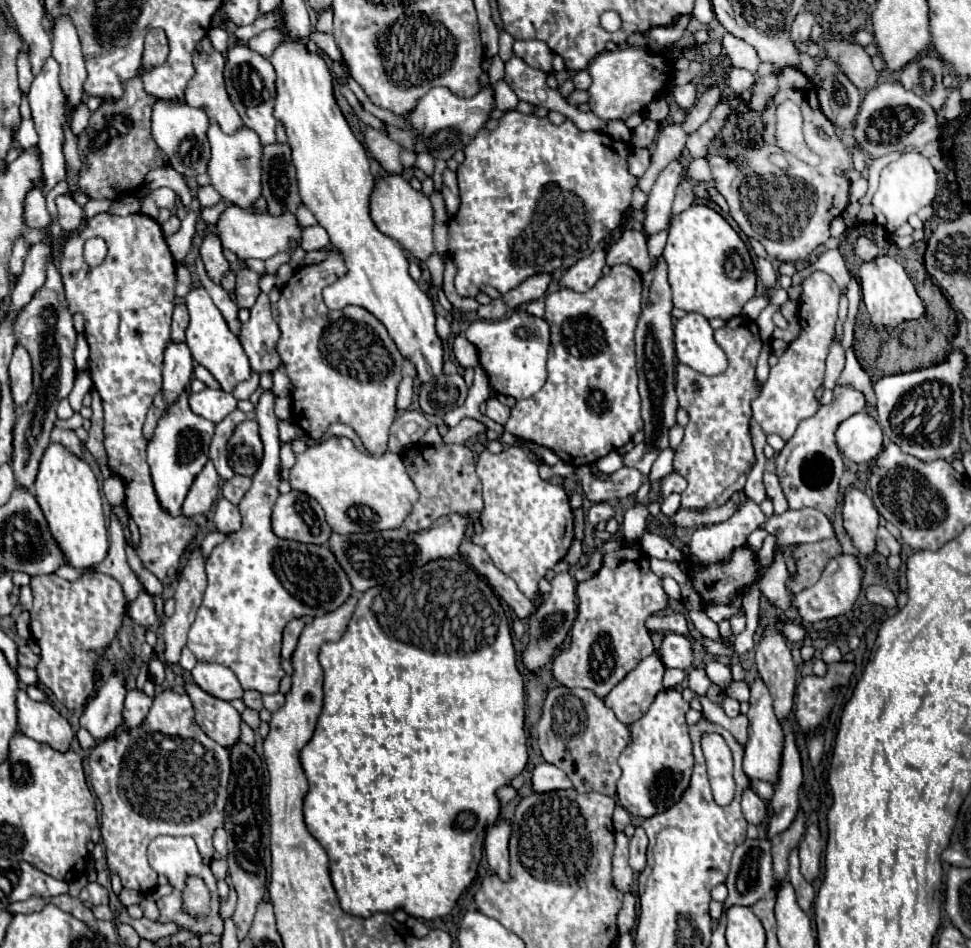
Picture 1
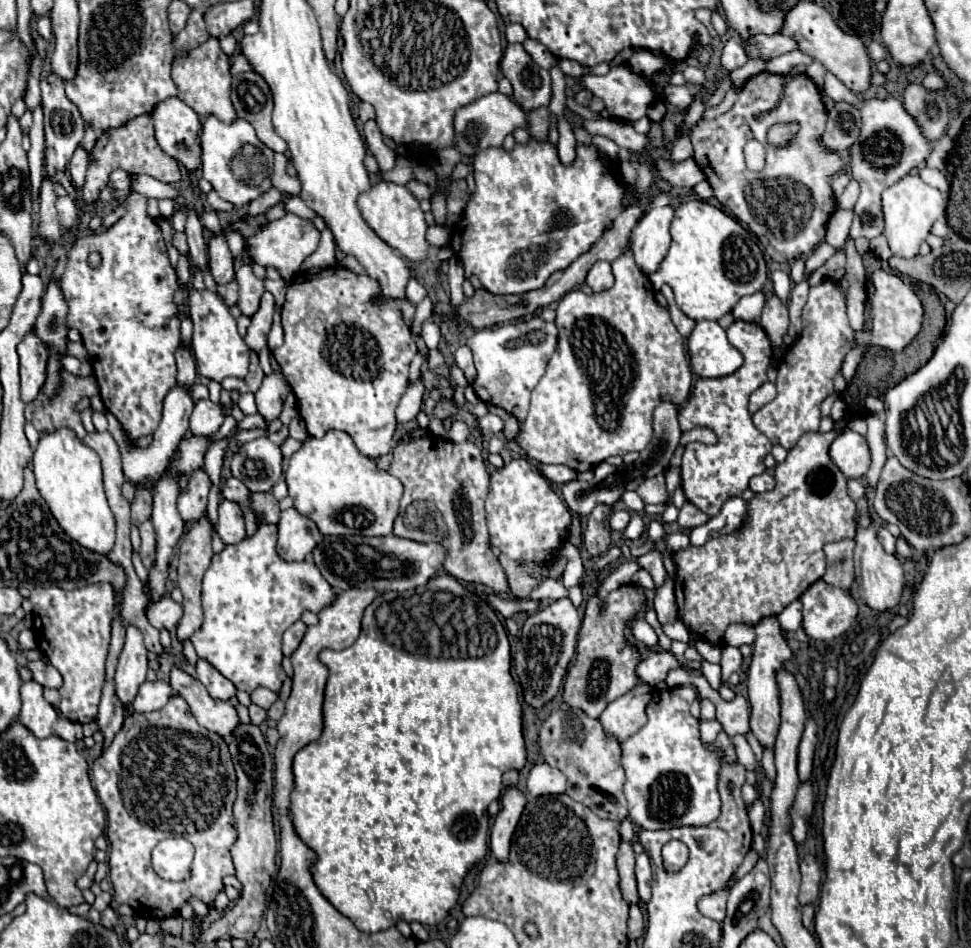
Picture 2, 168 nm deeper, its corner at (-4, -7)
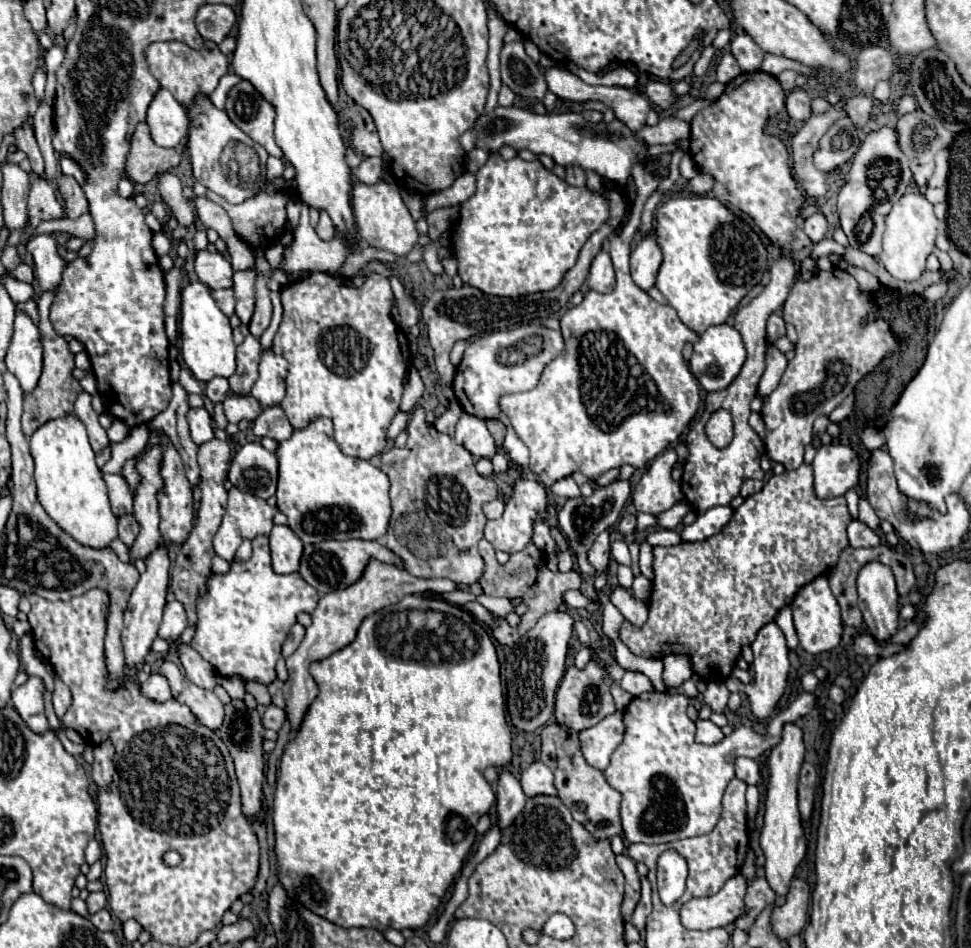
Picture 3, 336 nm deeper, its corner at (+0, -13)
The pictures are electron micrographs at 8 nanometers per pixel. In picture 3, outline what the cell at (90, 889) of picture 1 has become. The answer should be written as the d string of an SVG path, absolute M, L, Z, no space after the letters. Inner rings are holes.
M96 892L96 894L90 894L90 896L88 896L86 904L88 904L88 912L90 912L90 914L96 914L98 910L106 908L108 900L106 900L106 894L104 894L104 892Z

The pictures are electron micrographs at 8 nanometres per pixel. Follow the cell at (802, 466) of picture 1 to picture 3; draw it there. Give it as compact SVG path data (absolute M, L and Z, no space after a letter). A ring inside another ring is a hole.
M804 462L800 468L796 468L796 470L786 470L786 472L780 474L780 476L774 474L774 476L764 484L764 488L762 488L760 492L748 496L748 498L744 500L744 504L734 510L734 516L730 518L730 522L728 522L728 524L722 528L722 532L718 532L716 536L706 538L706 540L702 540L702 542L680 542L680 544L670 546L670 548L662 548L662 546L654 548L654 574L656 574L656 578L654 578L652 596L650 596L650 602L648 602L648 610L650 610L648 622L646 622L642 628L634 628L630 622L624 620L624 624L622 624L622 628L620 628L620 640L622 640L634 654L642 654L642 656L646 656L646 658L658 658L658 656L666 656L666 654L672 654L672 652L676 652L676 654L686 654L686 656L690 656L690 660L692 660L694 672L702 674L704 680L708 680L708 682L724 682L724 680L730 676L730 672L734 670L736 658L740 656L740 648L742 648L744 644L752 644L754 638L756 638L756 634L758 634L758 630L760 630L762 626L766 626L768 622L774 622L778 610L784 608L784 606L788 606L788 604L794 600L796 592L798 592L804 584L808 584L810 580L826 574L826 572L838 562L838 554L842 552L842 548L848 546L846 526L850 524L850 520L852 520L852 516L850 516L850 512L848 512L848 506L846 506L844 496L830 498L830 500L822 500L822 498L818 498L818 496L814 494L814 478L812 478L812 466L810 466L810 464Z

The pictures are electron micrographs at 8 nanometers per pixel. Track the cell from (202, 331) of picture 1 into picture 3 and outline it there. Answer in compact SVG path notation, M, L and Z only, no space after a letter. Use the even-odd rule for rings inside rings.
M194 282L182 288L182 306L180 306L180 340L182 340L182 358L188 366L188 370L192 372L192 376L200 382L210 382L216 376L222 378L230 378L234 374L236 368L236 344L232 340L232 328L228 318L220 312L220 308L216 306L214 298L210 296L210 288L206 288L206 284L202 282Z

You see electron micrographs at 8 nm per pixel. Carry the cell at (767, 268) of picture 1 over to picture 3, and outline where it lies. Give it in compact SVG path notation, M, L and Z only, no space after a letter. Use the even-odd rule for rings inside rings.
M772 314L770 318L768 318L768 338L770 338L770 342L774 342L776 338L780 338L780 336L784 336L786 334L786 330L784 330L784 320L782 320L782 316L780 314Z

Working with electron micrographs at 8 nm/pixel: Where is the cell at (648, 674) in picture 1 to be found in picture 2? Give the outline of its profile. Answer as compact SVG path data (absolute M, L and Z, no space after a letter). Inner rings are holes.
M638 684L628 694L610 702L600 714L602 728L608 738L624 742L630 734L636 734L646 724L646 704L650 702L652 688L648 684Z

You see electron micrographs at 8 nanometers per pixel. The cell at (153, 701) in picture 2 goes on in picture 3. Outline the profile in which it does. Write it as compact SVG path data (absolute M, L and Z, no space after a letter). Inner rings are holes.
M152 674L146 682L140 684L140 690L146 698L154 700L154 702L166 702L172 698L170 694L170 686L168 686L168 680L160 674Z

